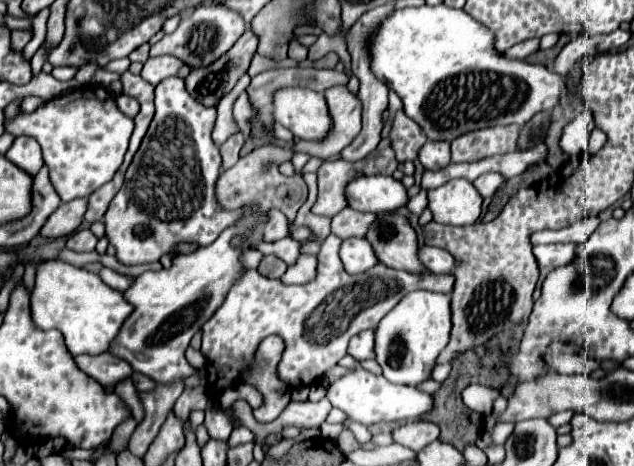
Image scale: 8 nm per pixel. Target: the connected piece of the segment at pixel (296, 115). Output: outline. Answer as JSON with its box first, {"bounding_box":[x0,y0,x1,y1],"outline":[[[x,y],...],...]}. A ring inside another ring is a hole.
{"bounding_box":[272,87,330,139],"outline":[[[282,87],[272,95],[272,117],[298,139],[324,139],[330,115],[322,93],[308,87]]]}

